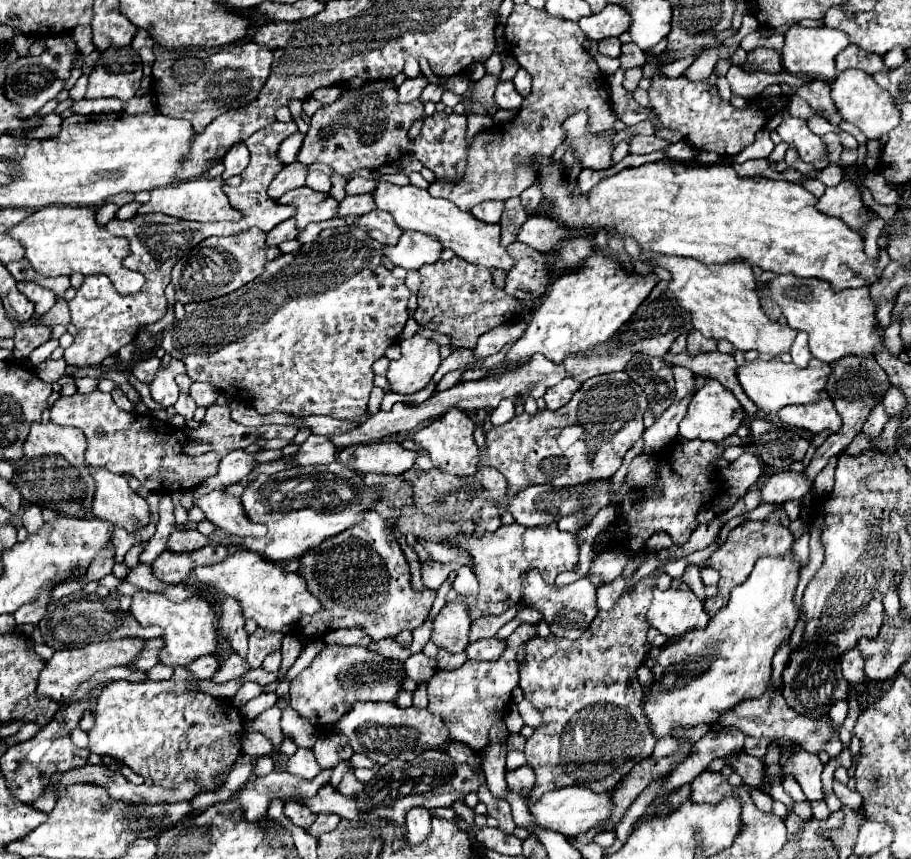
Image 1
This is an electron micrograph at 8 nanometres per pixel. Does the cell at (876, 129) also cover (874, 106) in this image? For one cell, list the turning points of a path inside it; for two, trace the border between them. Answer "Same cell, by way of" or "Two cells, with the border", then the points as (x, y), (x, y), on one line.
Same cell, by way of (876, 118)

